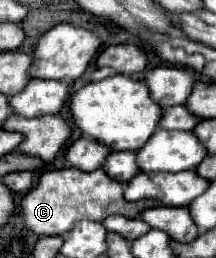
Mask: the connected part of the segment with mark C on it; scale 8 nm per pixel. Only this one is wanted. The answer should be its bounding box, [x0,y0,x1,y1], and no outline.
[21,168,141,236]

